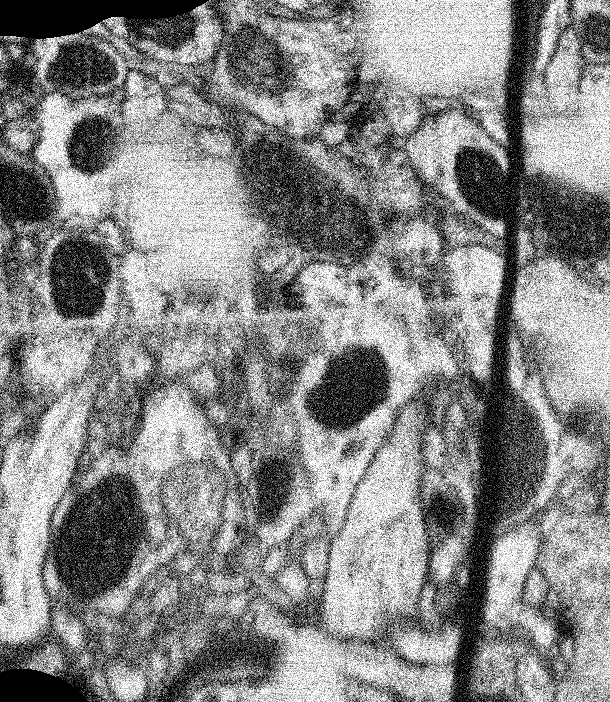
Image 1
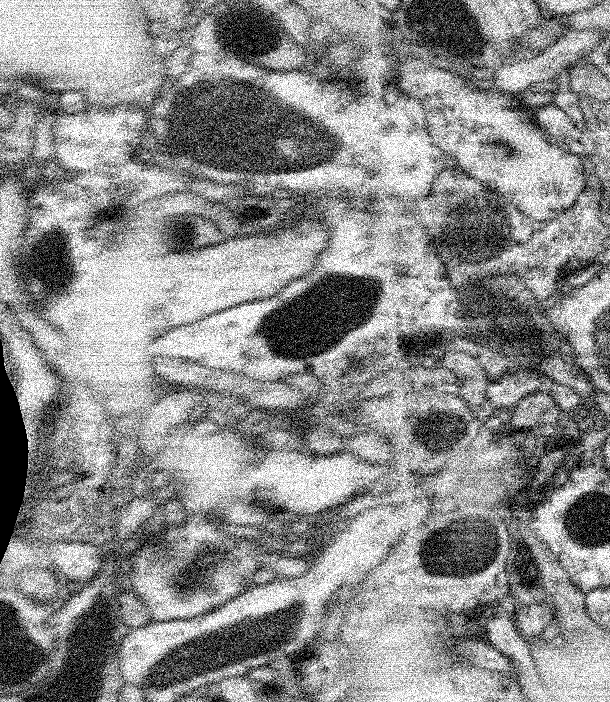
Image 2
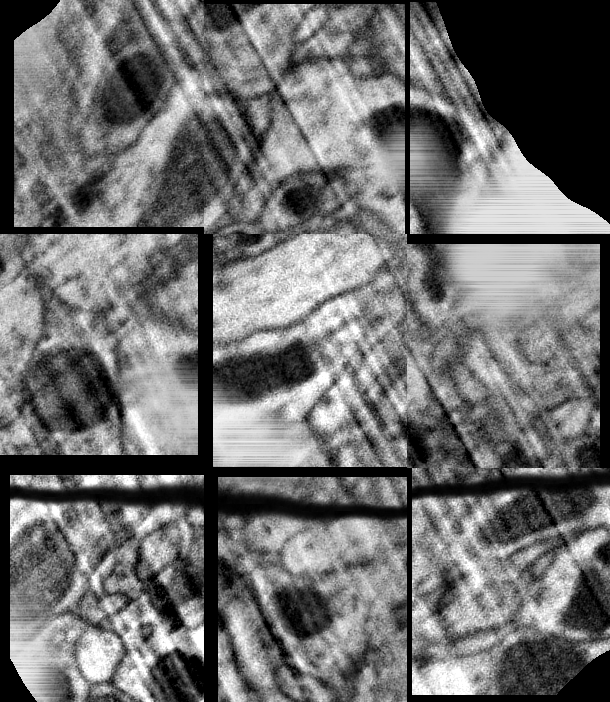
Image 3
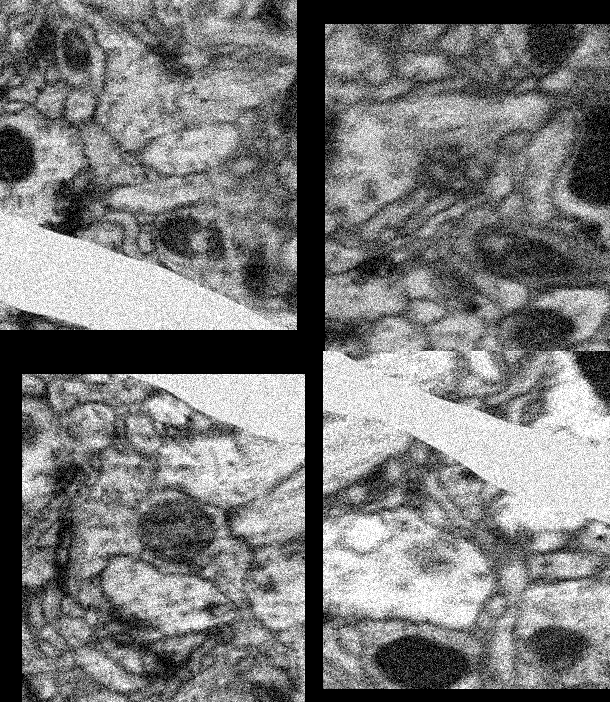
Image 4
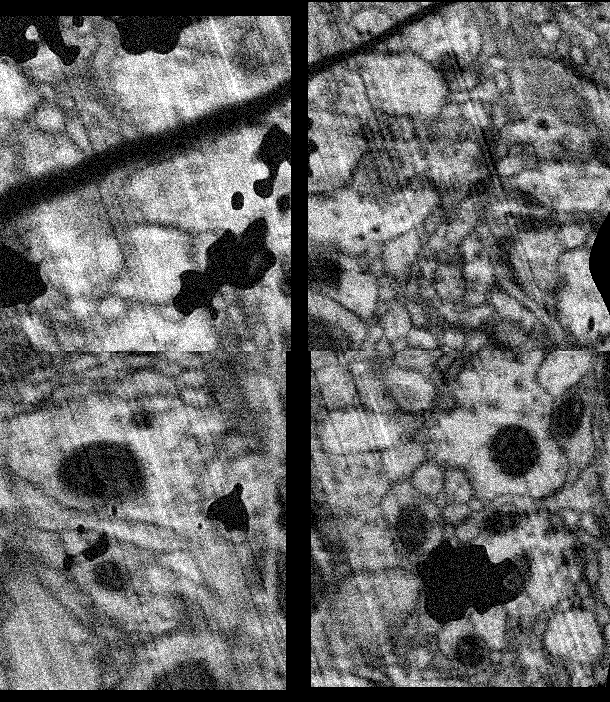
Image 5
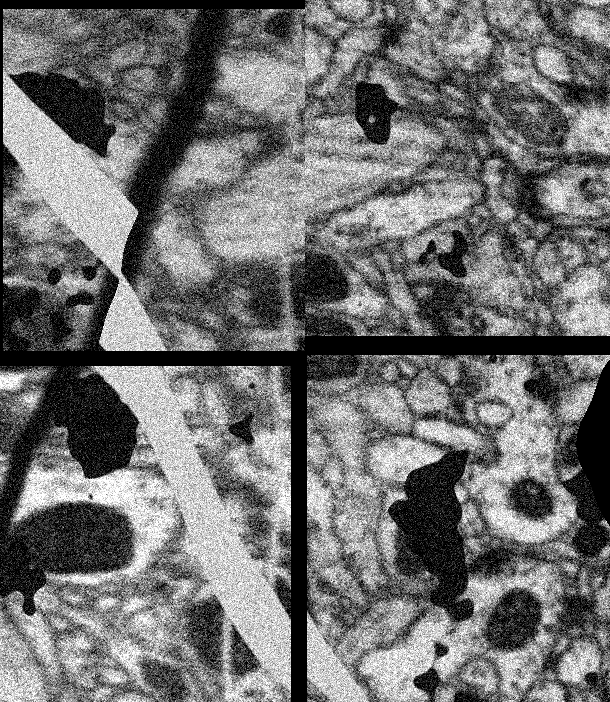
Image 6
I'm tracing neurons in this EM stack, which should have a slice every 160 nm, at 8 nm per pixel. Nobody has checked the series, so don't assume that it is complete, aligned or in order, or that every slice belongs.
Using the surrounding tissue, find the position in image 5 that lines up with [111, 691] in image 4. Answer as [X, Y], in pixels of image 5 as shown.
[475, 19]

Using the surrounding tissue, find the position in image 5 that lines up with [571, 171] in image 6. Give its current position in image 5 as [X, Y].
[563, 154]

